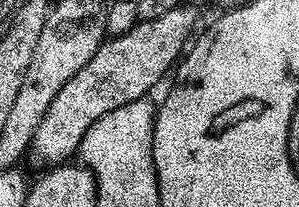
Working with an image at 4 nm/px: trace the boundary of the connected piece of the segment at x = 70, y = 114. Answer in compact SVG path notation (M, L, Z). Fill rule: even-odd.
M151 18L142 19L127 34L108 37L95 50L95 58L55 94L55 102L47 106L47 114L43 114L43 122L33 135L32 155L46 160L46 165L56 166L72 161L78 155L83 134L91 130L91 126L103 114L111 114L111 110L119 110L119 106L127 106L127 102L146 99L149 91L165 76L165 71L178 63L182 51L177 44L169 44L169 40L157 40L157 32L153 32Z

